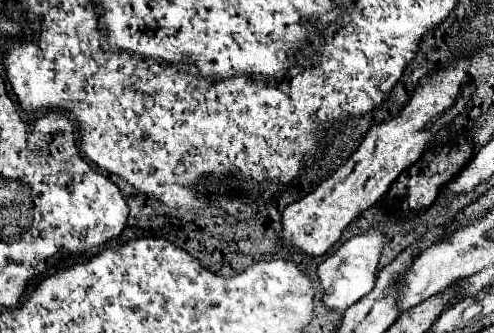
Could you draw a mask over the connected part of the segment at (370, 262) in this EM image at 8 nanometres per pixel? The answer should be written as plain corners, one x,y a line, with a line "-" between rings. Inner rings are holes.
365,231
349,241
343,243
343,247
324,260
317,269
319,281
321,281
321,301
329,311
345,311
357,299
365,297
375,287
377,279
377,263
383,249
383,233
381,231

